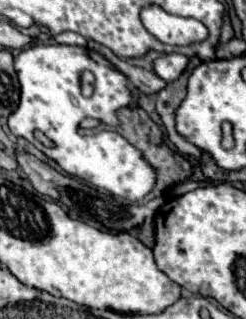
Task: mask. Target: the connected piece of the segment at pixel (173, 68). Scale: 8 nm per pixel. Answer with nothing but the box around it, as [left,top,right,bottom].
[155,53,189,83]

